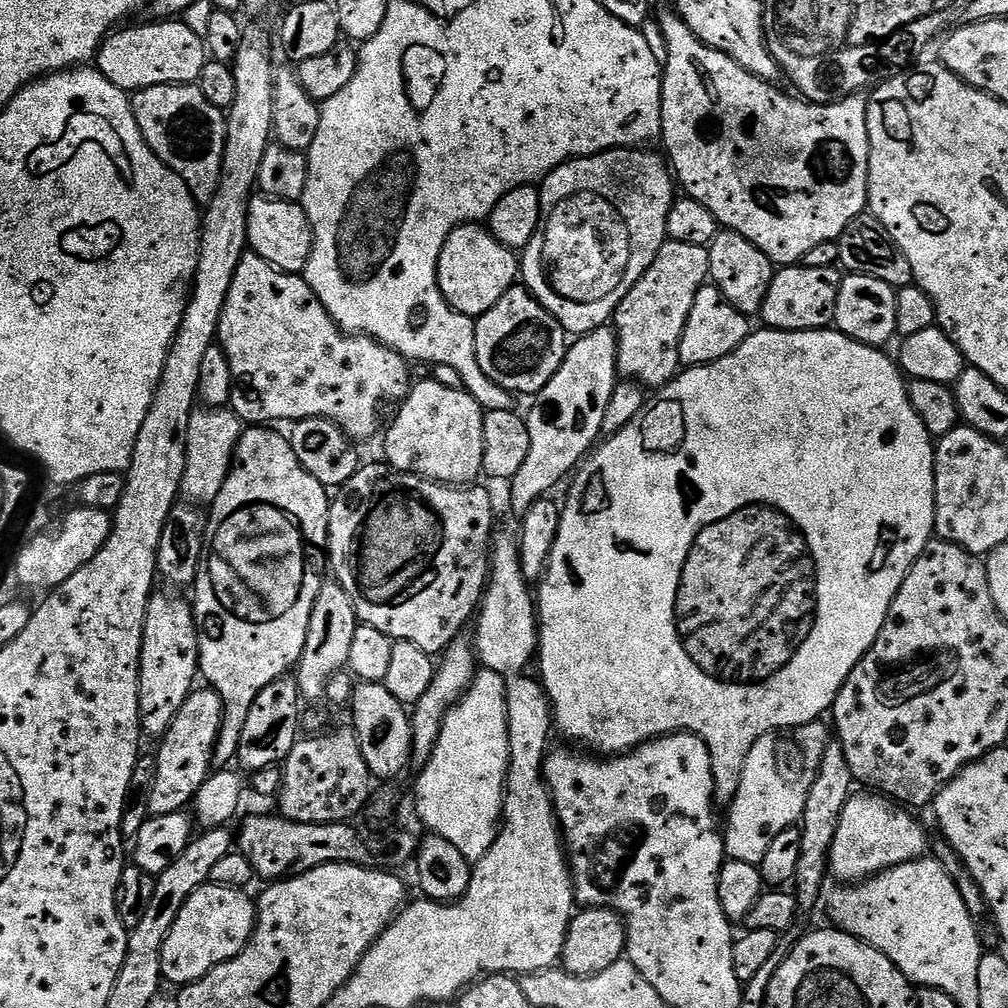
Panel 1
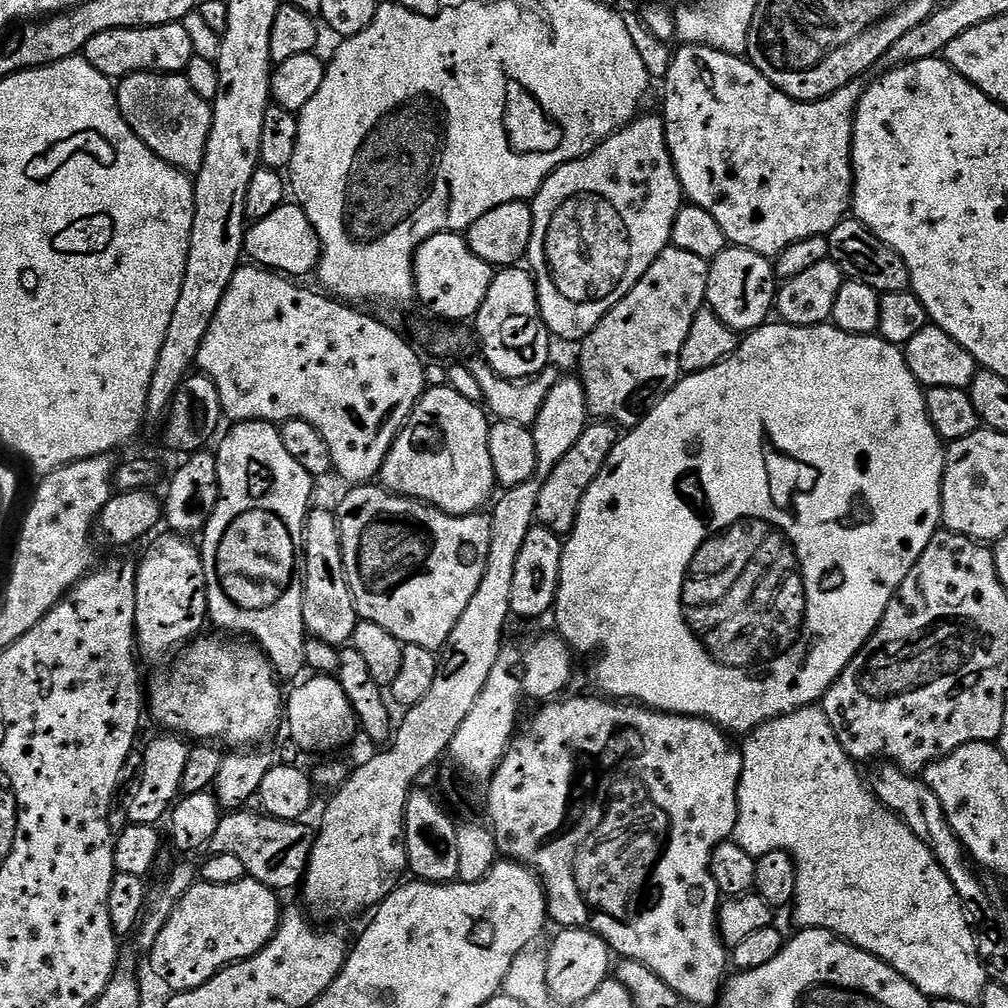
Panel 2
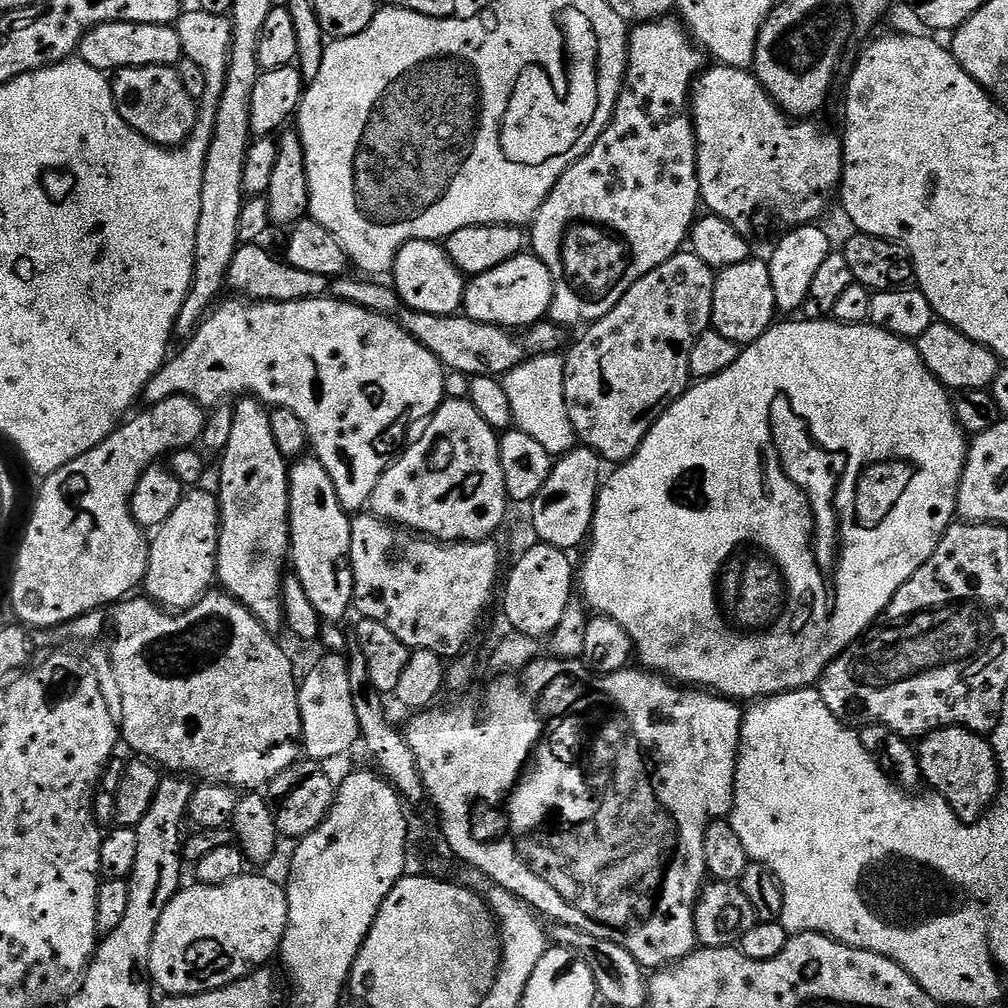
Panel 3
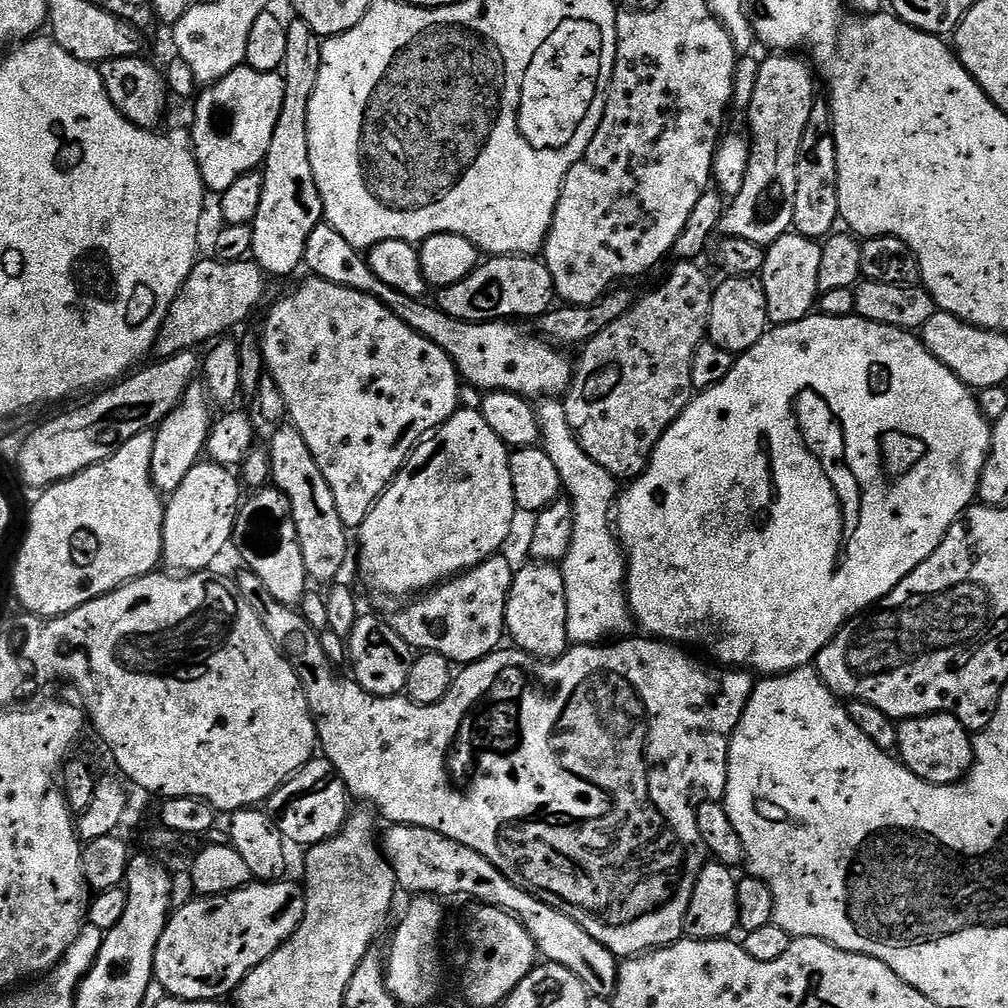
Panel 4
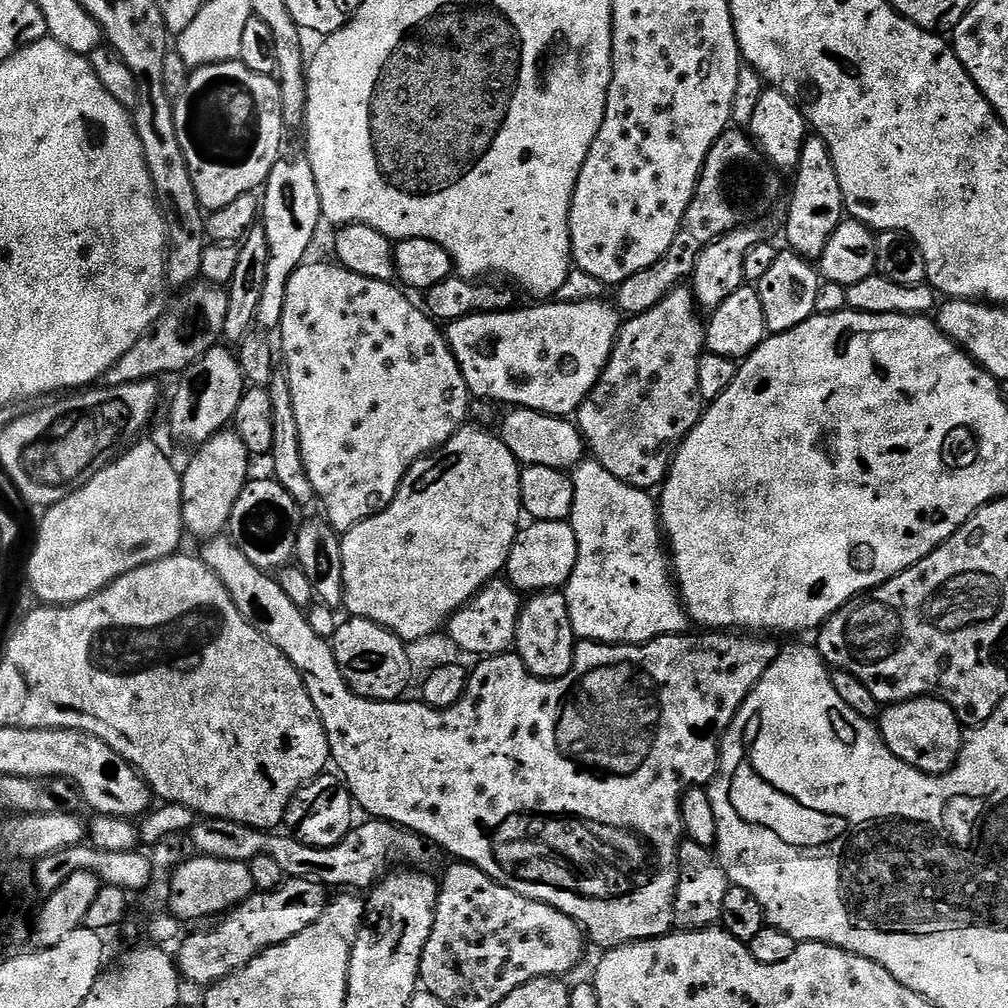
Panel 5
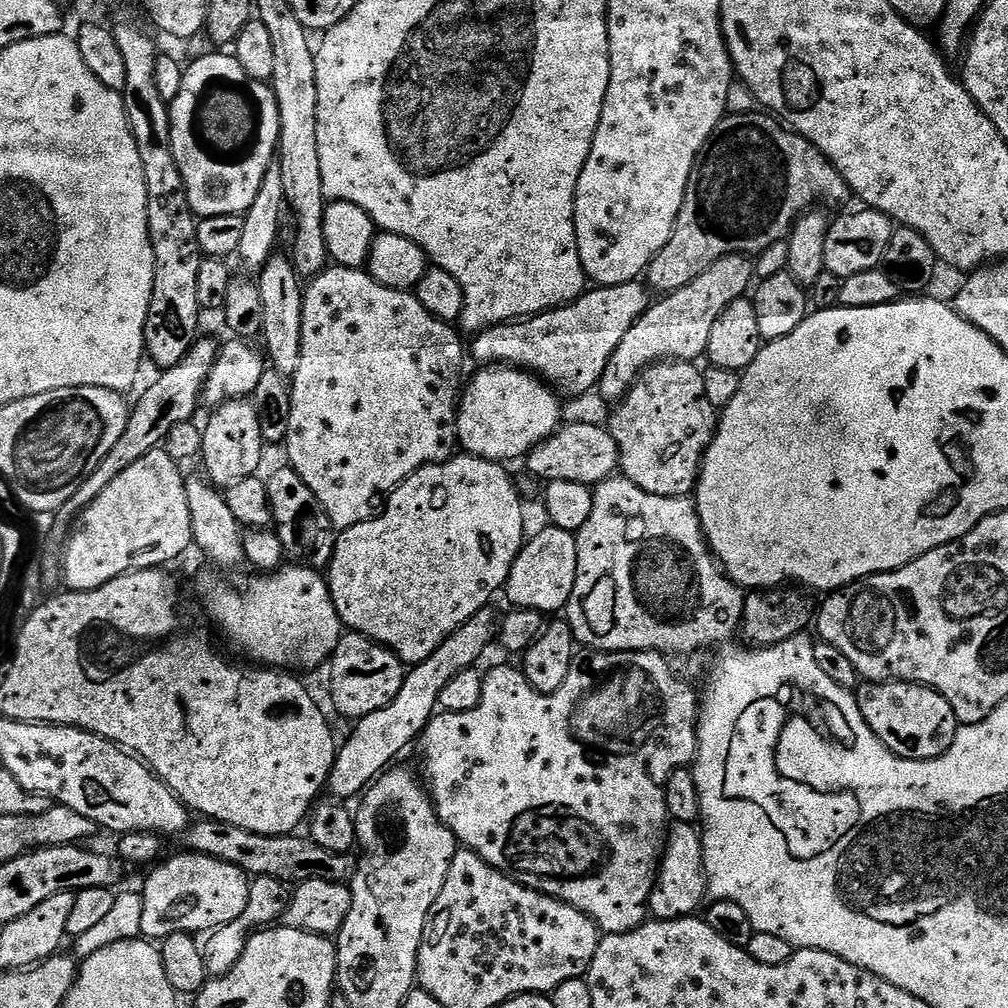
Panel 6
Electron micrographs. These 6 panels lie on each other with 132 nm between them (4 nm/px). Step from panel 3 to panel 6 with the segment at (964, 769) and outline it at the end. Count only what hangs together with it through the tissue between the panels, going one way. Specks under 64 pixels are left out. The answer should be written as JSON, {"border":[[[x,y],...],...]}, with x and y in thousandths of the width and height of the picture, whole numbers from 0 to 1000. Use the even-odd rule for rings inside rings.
{"border":[[[883,675],[880,677],[857,677],[847,687],[851,696],[851,704],[855,704],[855,712],[859,712],[859,720],[867,724],[867,728],[878,740],[887,748],[891,748],[900,754],[926,754],[932,750],[937,750],[938,744],[948,731],[950,715],[942,696],[935,692],[927,684],[920,683],[914,679],[896,679],[893,675]]]}

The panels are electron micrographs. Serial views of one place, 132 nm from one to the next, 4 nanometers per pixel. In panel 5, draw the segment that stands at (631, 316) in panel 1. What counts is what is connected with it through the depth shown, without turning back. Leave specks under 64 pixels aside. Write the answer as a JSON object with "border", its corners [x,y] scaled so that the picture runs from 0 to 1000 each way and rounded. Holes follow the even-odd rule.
{"border":[[[676,284],[661,292],[649,308],[620,316],[603,362],[569,414],[586,455],[601,462],[609,474],[630,484],[651,486],[658,481],[675,439],[698,412],[700,398],[692,387],[692,359],[700,348],[700,321],[694,318],[693,312],[686,285]]]}

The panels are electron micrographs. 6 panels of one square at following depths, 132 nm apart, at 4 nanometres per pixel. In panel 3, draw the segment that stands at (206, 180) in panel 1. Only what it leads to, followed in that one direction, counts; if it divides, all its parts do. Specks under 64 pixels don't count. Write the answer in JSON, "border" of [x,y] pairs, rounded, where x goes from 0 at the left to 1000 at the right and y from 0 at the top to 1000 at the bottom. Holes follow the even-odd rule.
{"border":[[[171,65],[116,67],[109,79],[115,112],[139,135],[163,147],[178,147],[196,122],[195,100],[185,93]]]}

